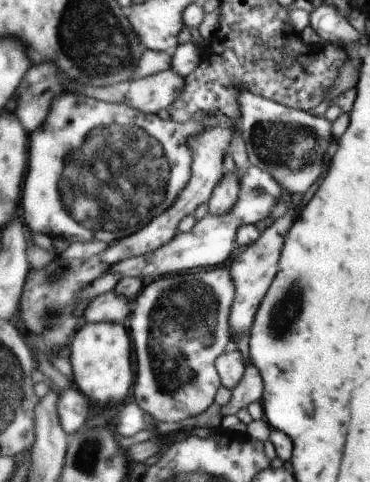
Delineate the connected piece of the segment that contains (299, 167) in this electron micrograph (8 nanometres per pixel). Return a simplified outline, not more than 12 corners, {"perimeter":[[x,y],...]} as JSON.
{"perimeter":[[251,91],[239,100],[250,163],[290,194],[329,171],[333,121]]}

